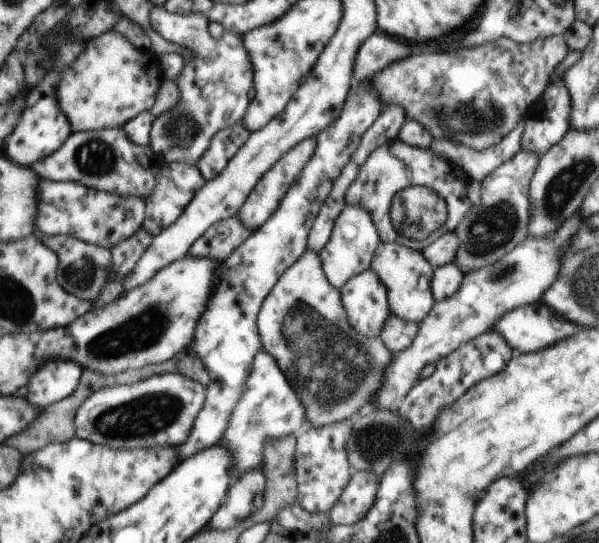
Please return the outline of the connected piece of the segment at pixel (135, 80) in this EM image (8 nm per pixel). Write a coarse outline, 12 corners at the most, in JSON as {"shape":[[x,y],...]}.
{"shape":[[116,30],[88,40],[58,98],[76,133],[157,102],[159,56]]}

